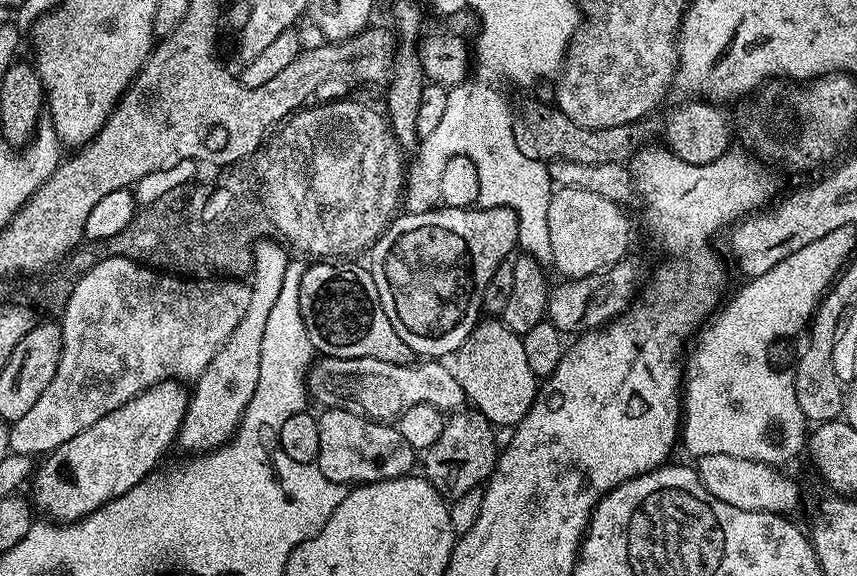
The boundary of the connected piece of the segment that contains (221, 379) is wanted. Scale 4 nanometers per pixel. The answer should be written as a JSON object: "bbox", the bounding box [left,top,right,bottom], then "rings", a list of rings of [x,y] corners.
{"bbox":[178,240,290,454],"rings":[[[272,240],[255,241],[252,250],[252,270],[250,283],[252,297],[250,306],[246,306],[246,314],[226,342],[210,358],[206,370],[197,376],[190,388],[188,409],[180,427],[178,444],[188,454],[203,454],[227,444],[236,434],[236,427],[246,406],[254,398],[254,390],[258,390],[258,366],[262,362],[262,333],[266,330],[266,318],[270,316],[270,306],[274,306],[274,298],[278,298],[278,290],[282,288],[282,278],[286,278],[286,270],[290,259],[283,243]]]}

